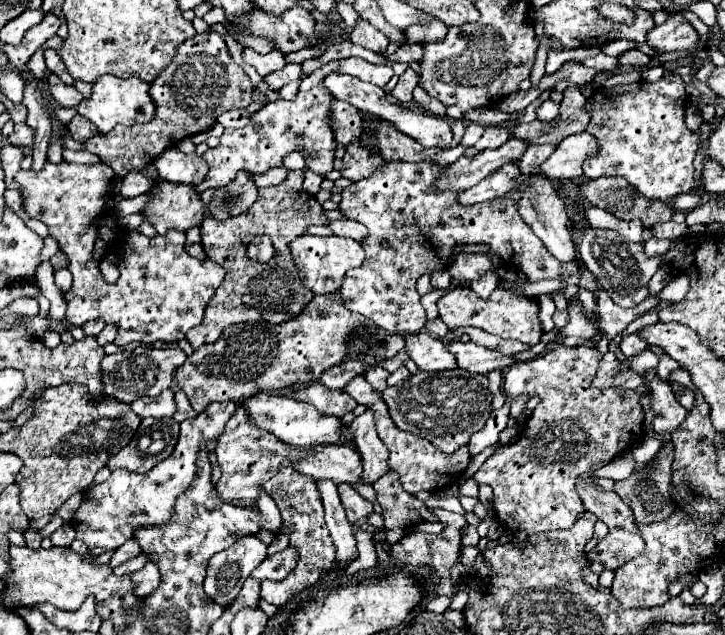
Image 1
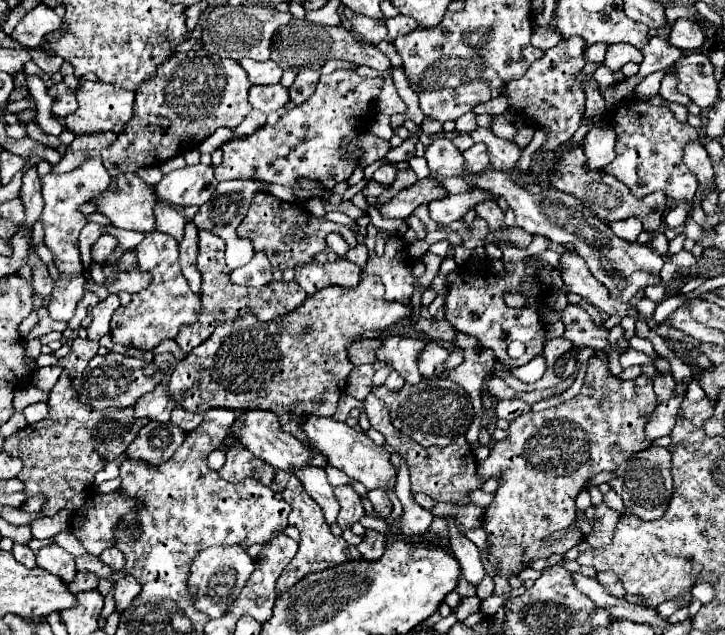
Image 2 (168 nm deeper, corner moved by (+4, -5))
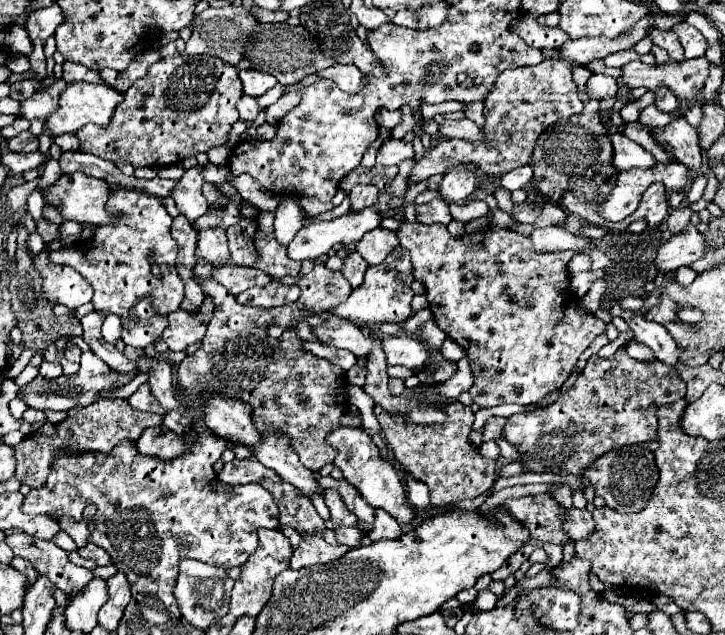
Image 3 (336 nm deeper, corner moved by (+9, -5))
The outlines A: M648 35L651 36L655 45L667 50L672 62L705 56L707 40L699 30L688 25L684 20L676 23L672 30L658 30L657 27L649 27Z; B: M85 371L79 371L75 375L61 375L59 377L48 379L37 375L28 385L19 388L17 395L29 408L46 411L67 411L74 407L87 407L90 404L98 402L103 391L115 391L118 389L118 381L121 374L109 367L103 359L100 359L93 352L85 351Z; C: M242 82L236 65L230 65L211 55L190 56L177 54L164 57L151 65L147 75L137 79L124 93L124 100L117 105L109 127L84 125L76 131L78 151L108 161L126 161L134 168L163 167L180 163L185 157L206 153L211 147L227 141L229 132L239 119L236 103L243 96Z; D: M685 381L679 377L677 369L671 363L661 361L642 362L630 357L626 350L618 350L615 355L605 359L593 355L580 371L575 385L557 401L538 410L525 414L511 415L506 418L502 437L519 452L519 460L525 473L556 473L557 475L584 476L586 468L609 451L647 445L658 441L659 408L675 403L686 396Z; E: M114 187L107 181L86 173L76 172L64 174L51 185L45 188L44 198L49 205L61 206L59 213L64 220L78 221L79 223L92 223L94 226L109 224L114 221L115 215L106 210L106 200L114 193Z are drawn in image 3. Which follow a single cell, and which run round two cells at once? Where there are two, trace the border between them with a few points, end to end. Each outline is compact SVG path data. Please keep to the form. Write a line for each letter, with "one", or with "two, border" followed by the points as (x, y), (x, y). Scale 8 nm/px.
A: two, border (671, 30), (677, 35), (685, 57)
B: one
C: one
D: one
E: one

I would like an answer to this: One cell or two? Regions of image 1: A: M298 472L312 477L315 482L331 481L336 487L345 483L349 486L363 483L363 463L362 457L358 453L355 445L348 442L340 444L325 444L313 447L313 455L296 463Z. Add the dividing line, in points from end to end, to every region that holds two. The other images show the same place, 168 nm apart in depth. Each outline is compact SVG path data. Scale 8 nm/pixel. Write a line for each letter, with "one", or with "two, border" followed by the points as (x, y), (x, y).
A: one

